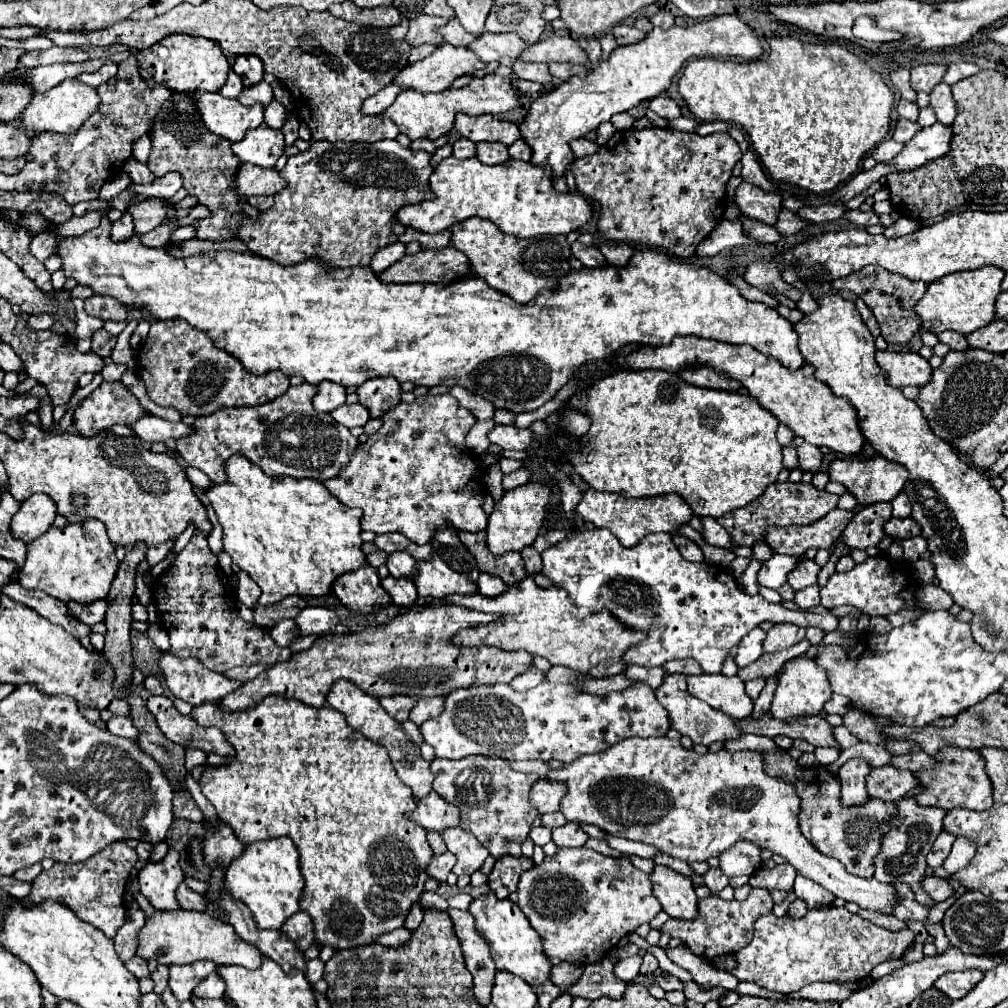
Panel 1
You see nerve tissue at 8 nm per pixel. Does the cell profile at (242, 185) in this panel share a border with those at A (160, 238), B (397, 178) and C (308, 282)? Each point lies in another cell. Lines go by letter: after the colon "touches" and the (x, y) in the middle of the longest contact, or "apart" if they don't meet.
A: apart
B: touches (285, 179)
C: apart

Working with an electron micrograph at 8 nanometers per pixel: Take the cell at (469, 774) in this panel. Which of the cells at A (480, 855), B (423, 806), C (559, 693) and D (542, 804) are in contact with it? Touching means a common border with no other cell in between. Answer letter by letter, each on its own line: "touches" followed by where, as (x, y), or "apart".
A: touches (475, 838)
B: touches (448, 804)
C: touches (472, 755)
D: touches (530, 801)

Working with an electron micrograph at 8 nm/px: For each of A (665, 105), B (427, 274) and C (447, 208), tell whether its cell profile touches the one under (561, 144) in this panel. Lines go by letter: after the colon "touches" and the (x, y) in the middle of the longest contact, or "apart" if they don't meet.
A: touches (656, 95)
B: apart
C: touches (545, 165)

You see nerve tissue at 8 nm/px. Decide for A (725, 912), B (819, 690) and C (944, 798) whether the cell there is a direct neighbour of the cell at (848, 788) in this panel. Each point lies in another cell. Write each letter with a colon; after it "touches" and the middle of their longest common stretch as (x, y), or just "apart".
A: apart
B: apart
C: apart

